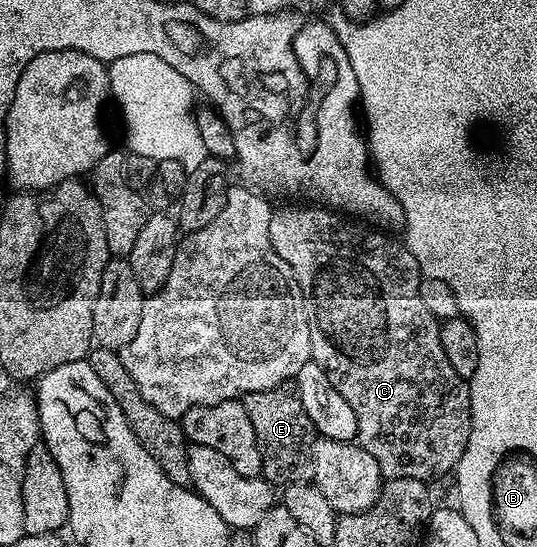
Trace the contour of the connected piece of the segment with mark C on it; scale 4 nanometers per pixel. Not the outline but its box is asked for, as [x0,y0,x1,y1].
[268,204,471,482]

